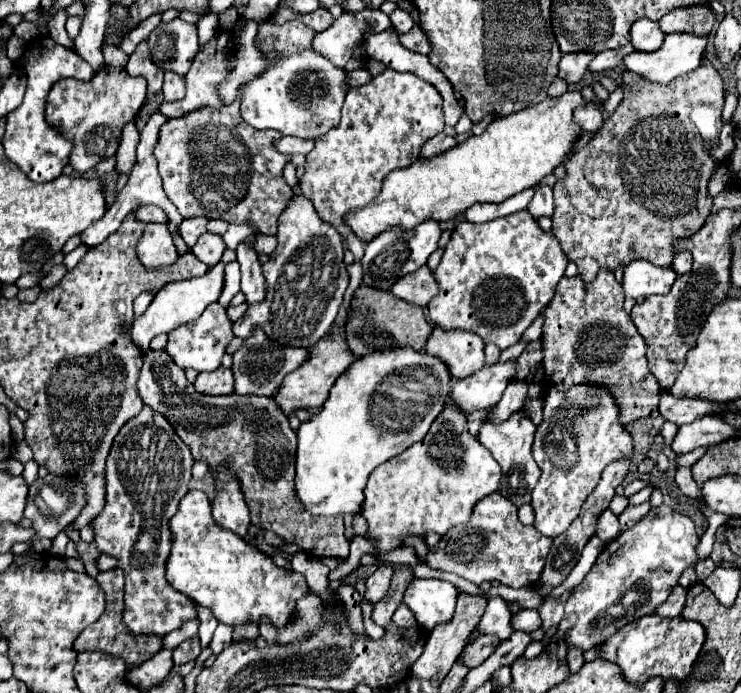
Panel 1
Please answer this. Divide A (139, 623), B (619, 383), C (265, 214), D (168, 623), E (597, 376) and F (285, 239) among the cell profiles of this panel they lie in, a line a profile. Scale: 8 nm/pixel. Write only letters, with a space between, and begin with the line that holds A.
A D
B E
C
F

